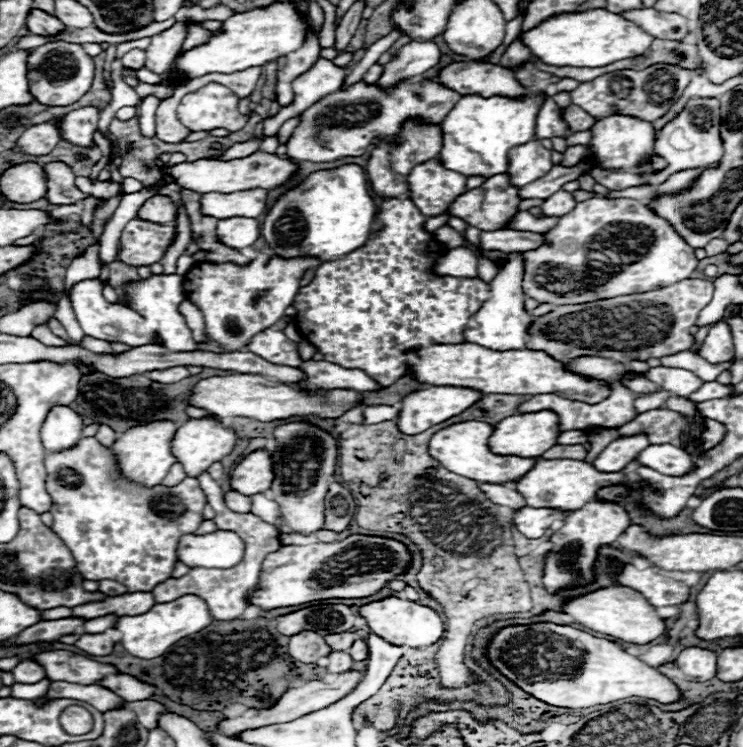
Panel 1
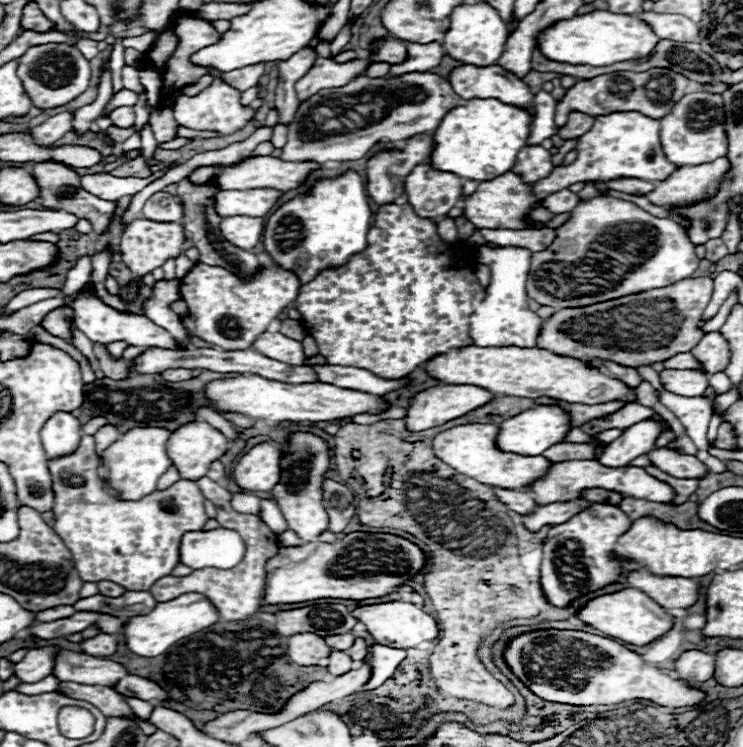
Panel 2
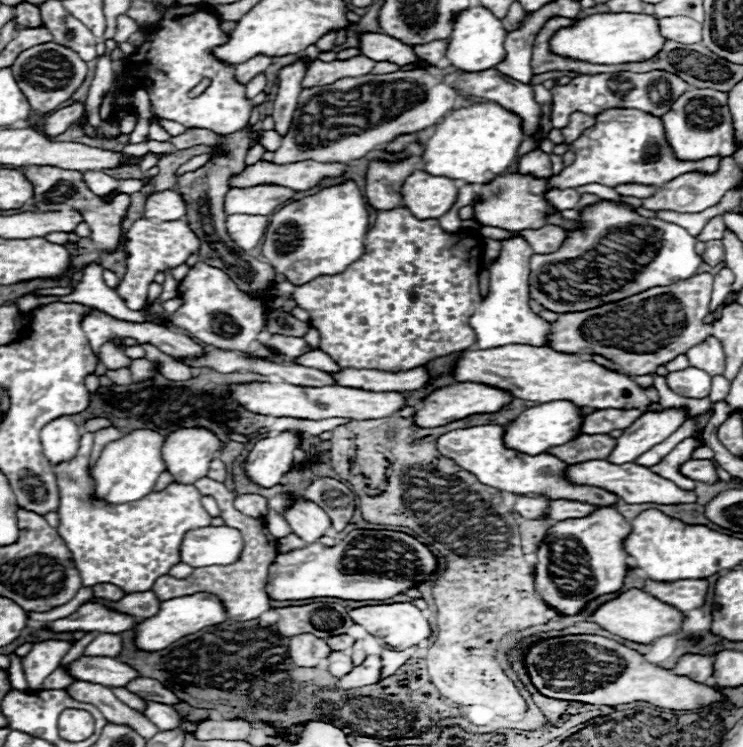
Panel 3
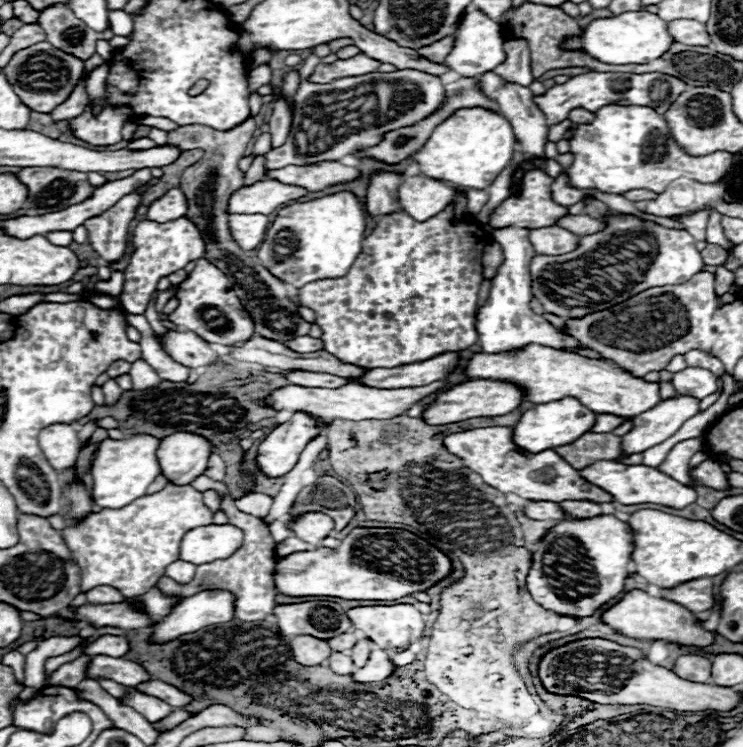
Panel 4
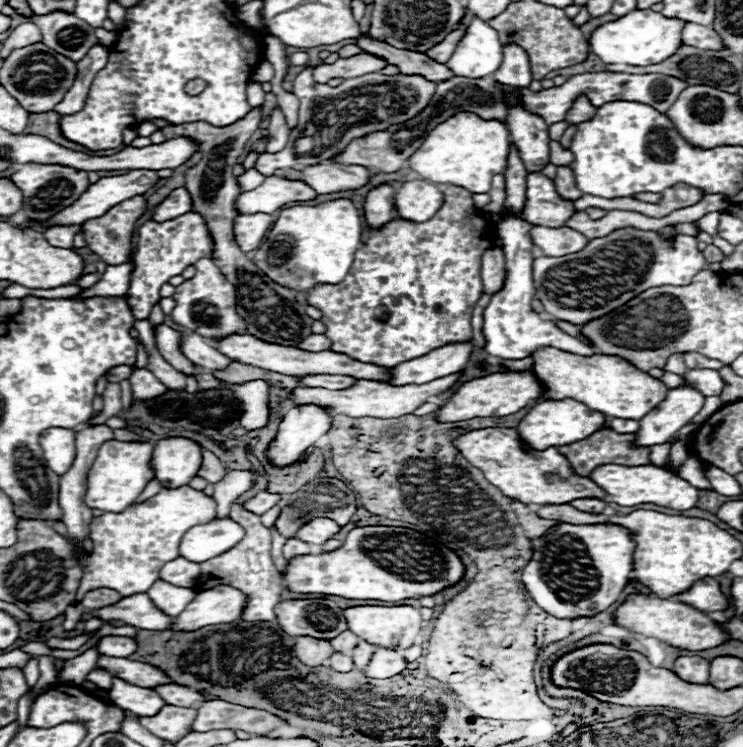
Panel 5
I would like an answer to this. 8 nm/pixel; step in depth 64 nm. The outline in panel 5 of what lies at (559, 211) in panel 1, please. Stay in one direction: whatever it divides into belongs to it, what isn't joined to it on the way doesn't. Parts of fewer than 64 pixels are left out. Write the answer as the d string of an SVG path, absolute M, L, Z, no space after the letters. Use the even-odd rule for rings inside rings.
M558 166L556 172L558 174L554 178L554 186L560 192L560 196L568 198L568 200L578 200L582 196L582 192L576 186L576 178L574 178L572 168L570 166Z

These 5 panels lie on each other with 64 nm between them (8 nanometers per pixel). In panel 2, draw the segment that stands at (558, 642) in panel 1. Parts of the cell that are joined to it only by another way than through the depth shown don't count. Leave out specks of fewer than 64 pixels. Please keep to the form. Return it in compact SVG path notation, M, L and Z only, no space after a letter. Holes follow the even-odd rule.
M536 630L510 640L504 660L512 672L540 698L574 706L618 704L626 700L652 700L664 708L698 706L706 692L686 686L684 680L664 674L612 638L576 630Z

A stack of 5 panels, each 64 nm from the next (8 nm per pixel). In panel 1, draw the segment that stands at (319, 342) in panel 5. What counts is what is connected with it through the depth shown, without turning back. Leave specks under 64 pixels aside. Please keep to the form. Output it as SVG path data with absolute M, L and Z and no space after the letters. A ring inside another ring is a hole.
M270 328L256 334L256 338L252 338L252 342L246 346L246 350L250 350L274 364L300 366L304 362L298 354L298 344L288 340L282 332L274 332Z

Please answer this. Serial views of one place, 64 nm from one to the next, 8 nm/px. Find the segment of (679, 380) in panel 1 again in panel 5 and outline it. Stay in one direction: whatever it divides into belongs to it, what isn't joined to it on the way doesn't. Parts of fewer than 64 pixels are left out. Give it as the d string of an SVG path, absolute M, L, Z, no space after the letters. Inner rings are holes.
M688 370L682 378L706 396L720 396L724 390L724 380L718 370Z

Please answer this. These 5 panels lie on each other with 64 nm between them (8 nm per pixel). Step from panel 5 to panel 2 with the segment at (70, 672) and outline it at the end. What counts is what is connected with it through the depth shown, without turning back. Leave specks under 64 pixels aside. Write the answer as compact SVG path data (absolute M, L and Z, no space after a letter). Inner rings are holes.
M48 676L44 682L38 682L38 684L20 684L16 690L18 690L18 692L22 692L22 694L32 696L32 694L54 692L54 690L58 690L58 686L60 686L60 680L58 680L56 676Z

